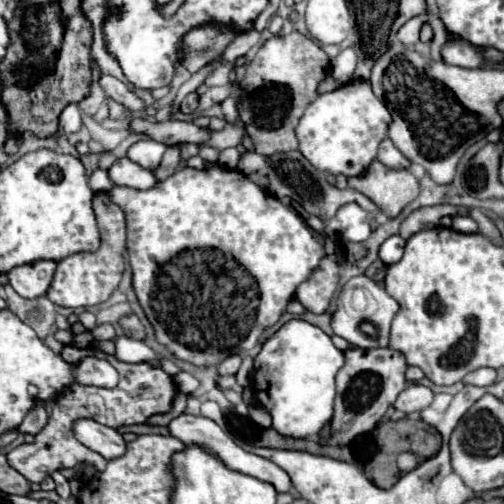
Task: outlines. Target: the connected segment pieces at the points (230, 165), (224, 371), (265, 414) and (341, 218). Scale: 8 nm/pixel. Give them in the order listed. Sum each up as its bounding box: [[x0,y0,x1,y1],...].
[[219,147,239,169],[217,355,241,375],[251,407,271,427],[335,203,371,241]]

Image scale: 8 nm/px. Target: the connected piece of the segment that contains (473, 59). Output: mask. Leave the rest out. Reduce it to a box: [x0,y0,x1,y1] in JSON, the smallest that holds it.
[441,37,485,69]

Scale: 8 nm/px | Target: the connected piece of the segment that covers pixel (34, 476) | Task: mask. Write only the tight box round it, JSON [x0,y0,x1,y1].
[7,359,175,483]

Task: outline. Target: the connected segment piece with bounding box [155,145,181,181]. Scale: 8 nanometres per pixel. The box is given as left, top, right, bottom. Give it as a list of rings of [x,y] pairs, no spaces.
[[[169,145],[169,147],[167,147],[167,151],[165,151],[165,155],[163,155],[161,165],[159,165],[159,167],[157,167],[157,171],[155,171],[157,179],[159,179],[159,181],[163,181],[163,179],[171,177],[171,175],[175,173],[175,169],[177,169],[179,161],[181,161],[181,149],[179,149],[179,145]]]

